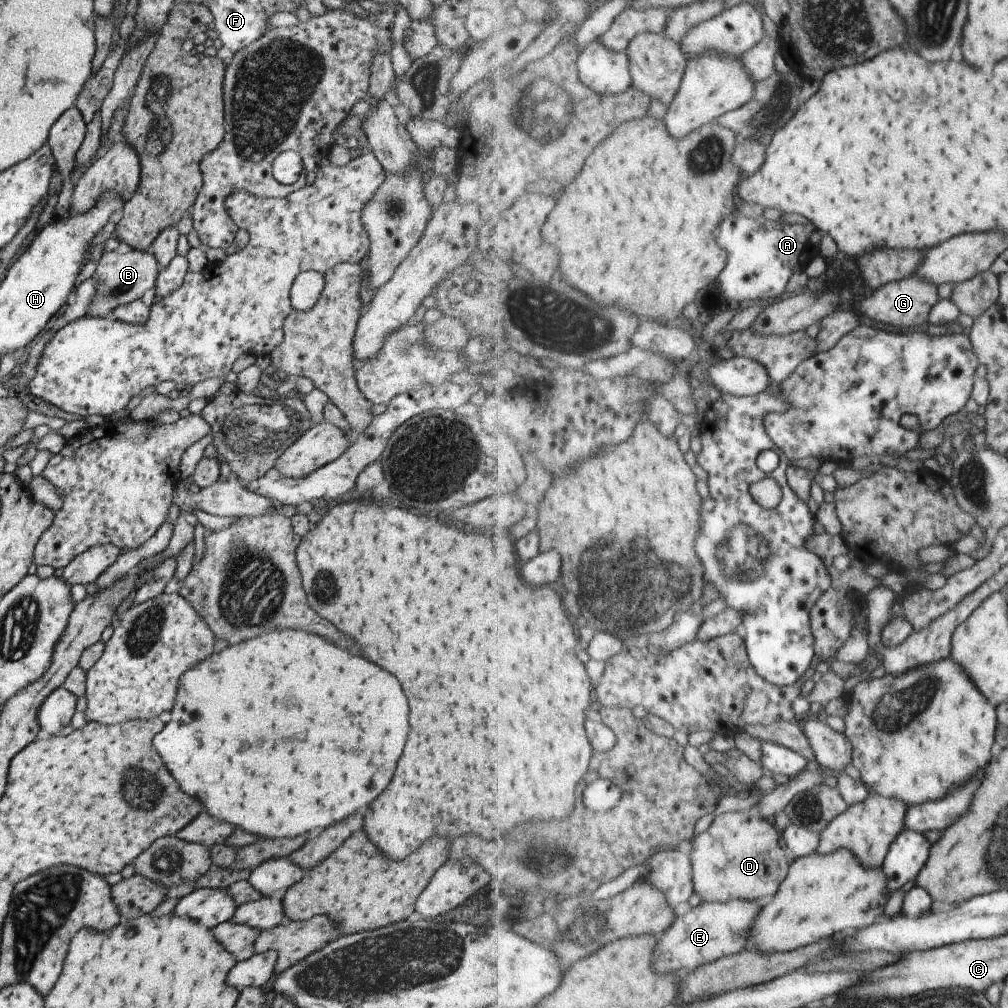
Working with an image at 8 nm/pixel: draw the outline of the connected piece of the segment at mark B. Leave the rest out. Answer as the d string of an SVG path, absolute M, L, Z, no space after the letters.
M129 250L123 254L104 252L97 261L91 278L95 280L95 294L91 296L90 306L85 310L85 316L103 318L117 306L125 305L140 299L144 292L155 285L159 268L153 254L147 250Z

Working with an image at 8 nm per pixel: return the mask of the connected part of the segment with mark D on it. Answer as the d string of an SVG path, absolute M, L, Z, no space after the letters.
M725 812L715 817L704 832L698 832L686 847L693 866L693 888L703 902L726 902L730 899L759 900L773 896L784 882L790 868L773 868L781 862L781 835L773 820L753 812Z

